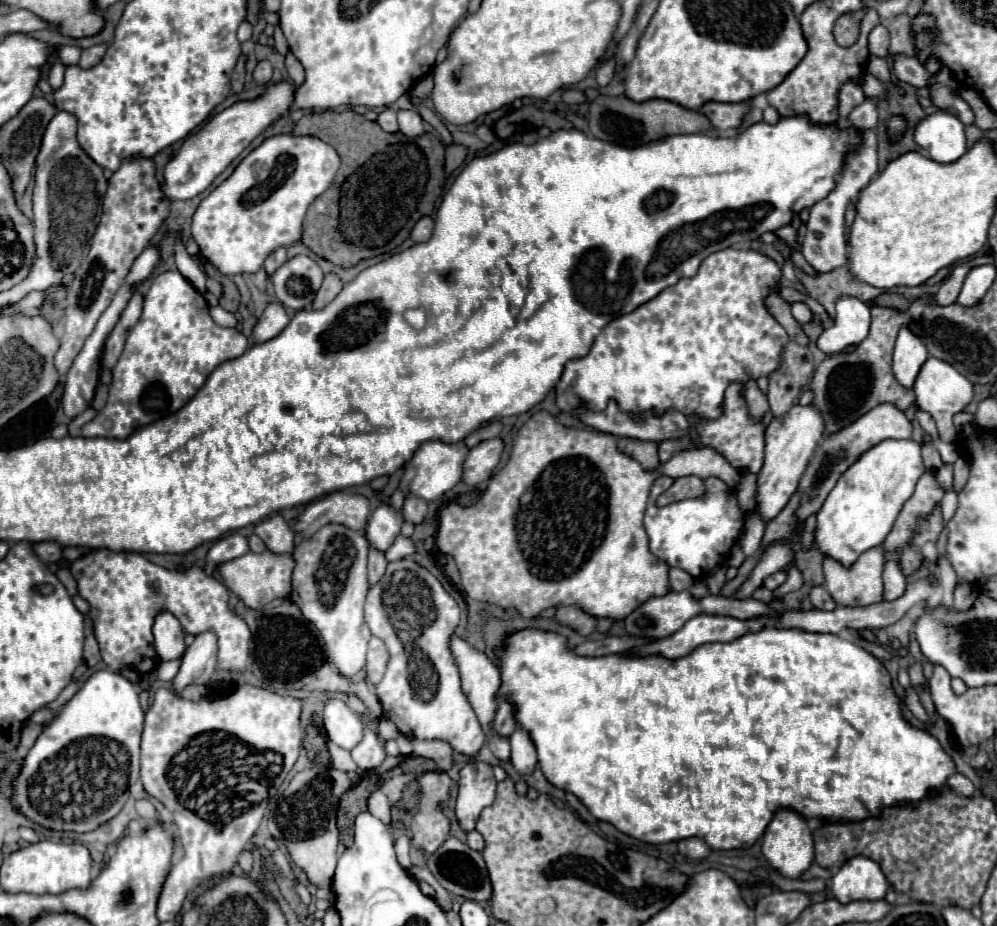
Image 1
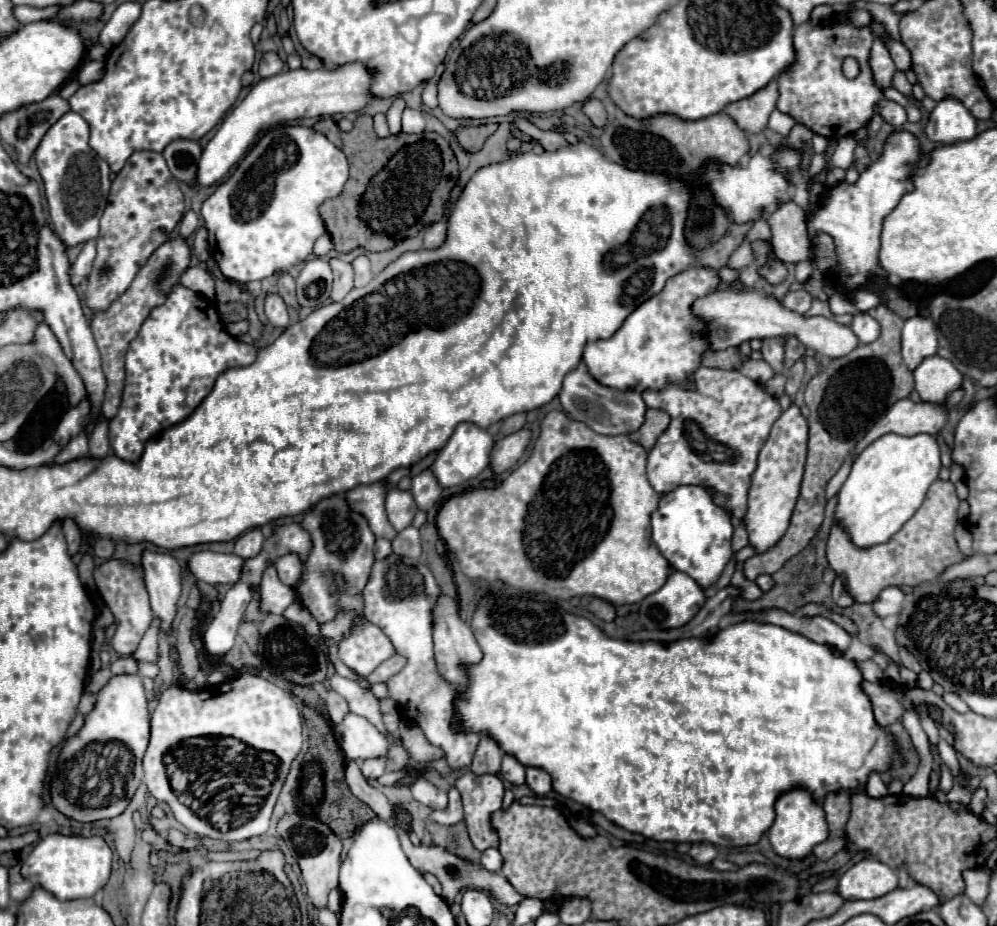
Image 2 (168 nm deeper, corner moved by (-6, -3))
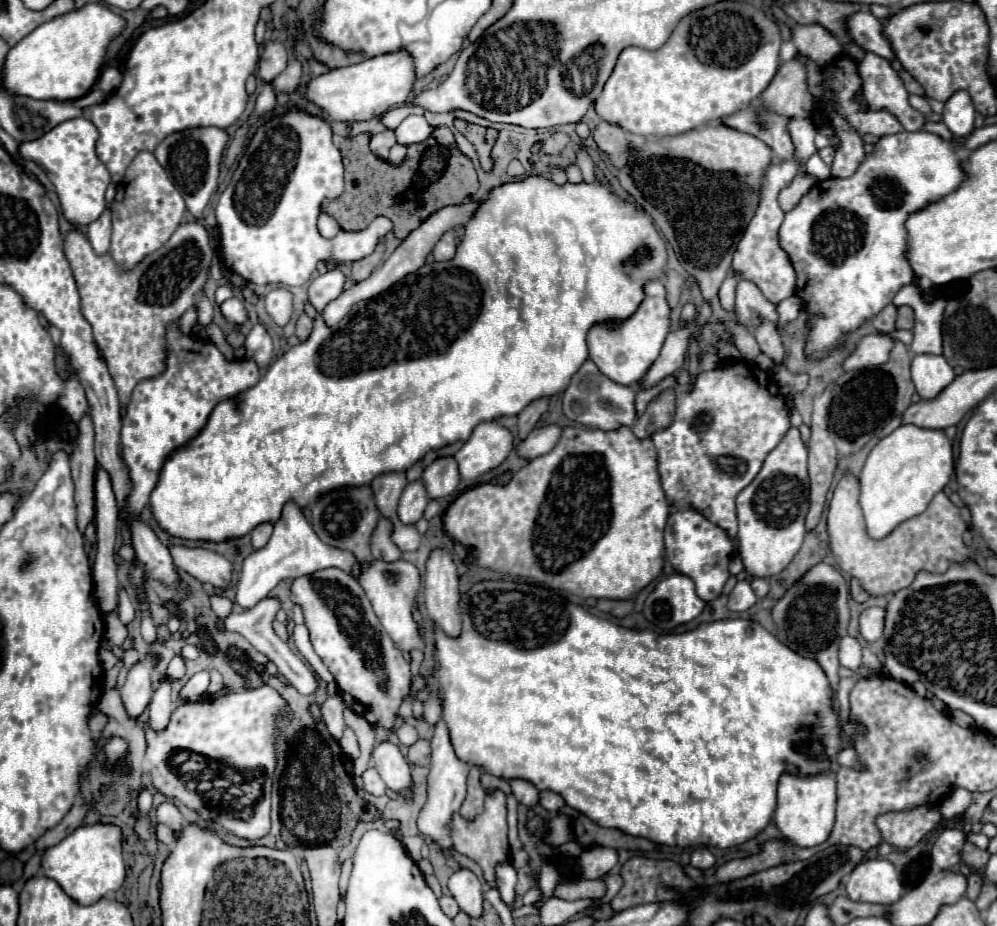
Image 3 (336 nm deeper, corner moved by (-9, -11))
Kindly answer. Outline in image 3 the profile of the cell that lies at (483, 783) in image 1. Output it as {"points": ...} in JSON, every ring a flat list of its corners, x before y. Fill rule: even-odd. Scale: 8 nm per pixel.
{"points":[[493,791,487,793,485,797,485,811,481,815,477,815,473,821,465,821,461,815,453,817,453,825,451,825,451,837,453,837,453,845,455,851,459,851,461,855,473,859,479,863,485,881,495,887,495,867,499,863,509,863,509,841,507,841,507,803,505,803,505,793,503,791],[463,839,471,839,469,843,465,843,463,847]]}

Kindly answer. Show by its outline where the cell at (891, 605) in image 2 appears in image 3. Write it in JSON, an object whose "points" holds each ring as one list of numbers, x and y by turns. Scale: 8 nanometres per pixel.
{"points":[[867,607,861,613,859,627,861,627,861,635,867,643,875,643,883,637,883,633,881,633,883,619,885,619,885,611,881,607]]}

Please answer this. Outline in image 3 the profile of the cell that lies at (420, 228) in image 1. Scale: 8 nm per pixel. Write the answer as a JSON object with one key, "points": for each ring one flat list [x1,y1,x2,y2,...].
{"points":[[449,231,449,233,445,233,445,235,441,237,441,241,435,245,433,257,435,257,435,261,449,261,449,259,455,257,455,249,457,249,455,235,453,235,453,231]]}

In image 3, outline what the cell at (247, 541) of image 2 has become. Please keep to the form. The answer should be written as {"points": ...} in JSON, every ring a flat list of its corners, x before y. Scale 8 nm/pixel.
{"points":[[261,523,261,525,257,525,257,527,251,531,253,547,255,547,255,549,265,547,265,543,267,543,269,537,271,537,271,533,273,533,273,523]]}

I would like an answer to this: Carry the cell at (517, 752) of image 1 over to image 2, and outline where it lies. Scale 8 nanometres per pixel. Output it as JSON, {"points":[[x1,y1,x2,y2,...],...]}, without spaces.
{"points":[[526,767,526,785,536,795,546,795,552,789,550,775,544,769,538,769,538,767]]}

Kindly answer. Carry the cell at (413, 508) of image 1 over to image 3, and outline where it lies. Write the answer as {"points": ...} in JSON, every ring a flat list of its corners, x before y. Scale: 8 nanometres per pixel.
{"points":[[455,457,435,459,423,473,423,483,429,499,443,499,451,495,461,481]]}

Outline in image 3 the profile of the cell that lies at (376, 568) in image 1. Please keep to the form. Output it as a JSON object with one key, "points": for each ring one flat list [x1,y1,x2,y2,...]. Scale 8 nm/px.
{"points":[[379,517,377,527,371,535,371,553,377,559,383,561,397,561,401,559,401,549,391,541,393,533,393,521,387,517]]}

